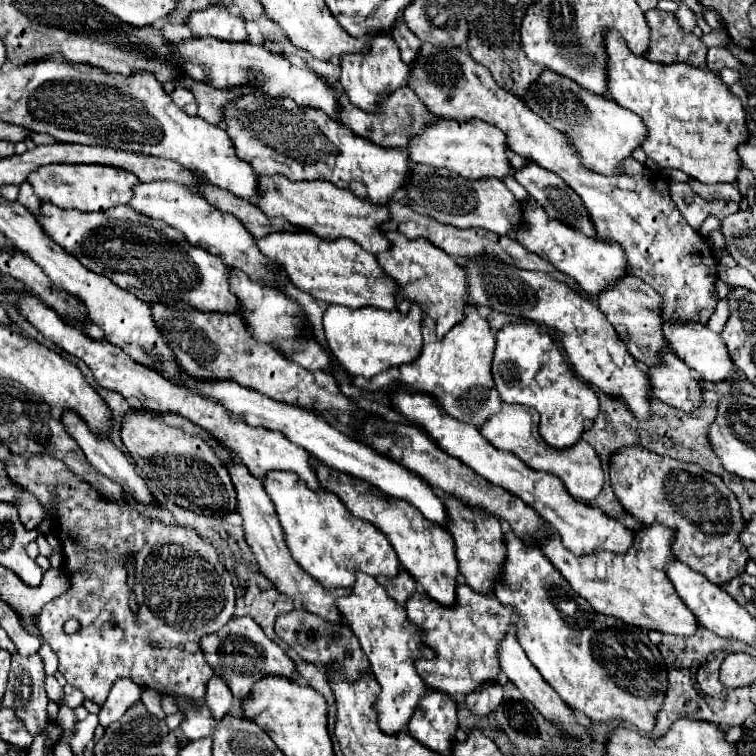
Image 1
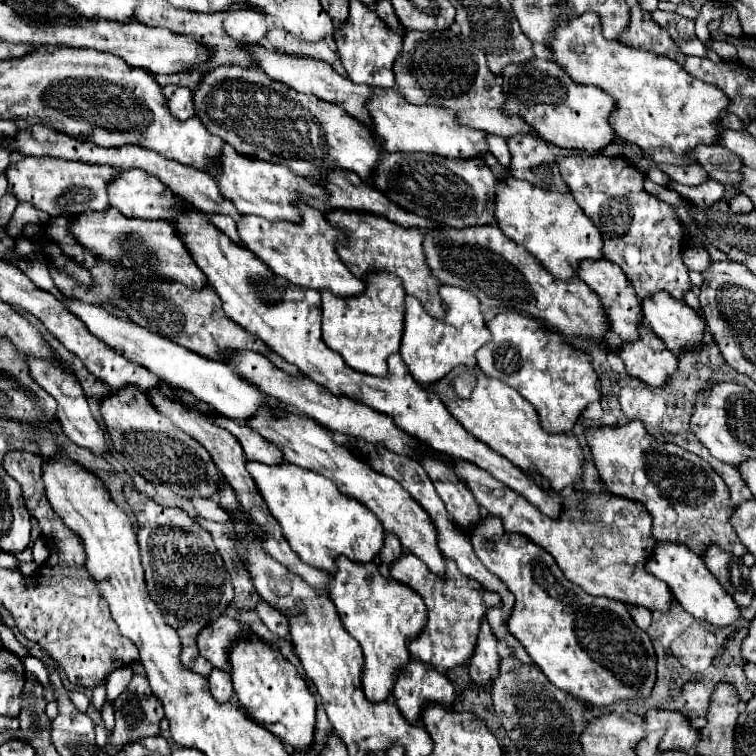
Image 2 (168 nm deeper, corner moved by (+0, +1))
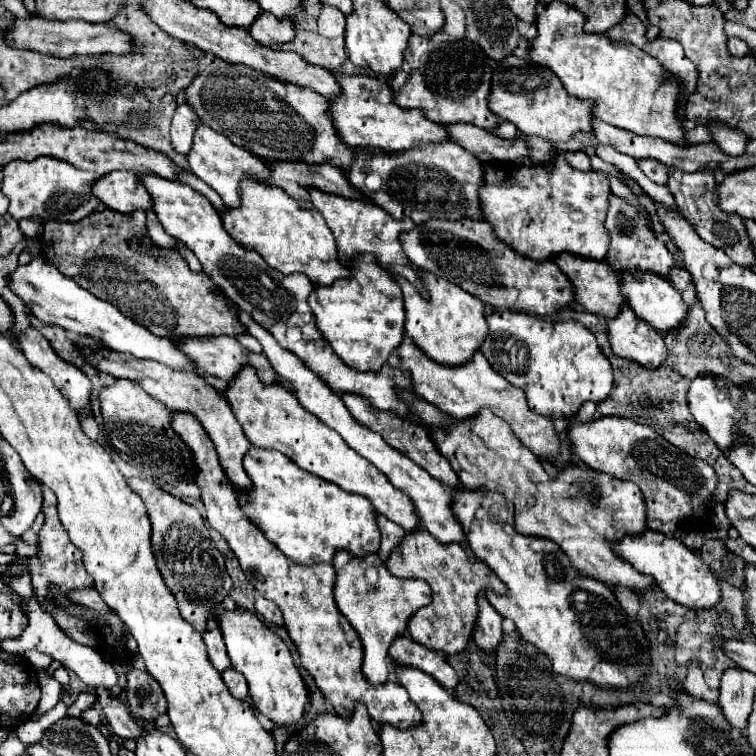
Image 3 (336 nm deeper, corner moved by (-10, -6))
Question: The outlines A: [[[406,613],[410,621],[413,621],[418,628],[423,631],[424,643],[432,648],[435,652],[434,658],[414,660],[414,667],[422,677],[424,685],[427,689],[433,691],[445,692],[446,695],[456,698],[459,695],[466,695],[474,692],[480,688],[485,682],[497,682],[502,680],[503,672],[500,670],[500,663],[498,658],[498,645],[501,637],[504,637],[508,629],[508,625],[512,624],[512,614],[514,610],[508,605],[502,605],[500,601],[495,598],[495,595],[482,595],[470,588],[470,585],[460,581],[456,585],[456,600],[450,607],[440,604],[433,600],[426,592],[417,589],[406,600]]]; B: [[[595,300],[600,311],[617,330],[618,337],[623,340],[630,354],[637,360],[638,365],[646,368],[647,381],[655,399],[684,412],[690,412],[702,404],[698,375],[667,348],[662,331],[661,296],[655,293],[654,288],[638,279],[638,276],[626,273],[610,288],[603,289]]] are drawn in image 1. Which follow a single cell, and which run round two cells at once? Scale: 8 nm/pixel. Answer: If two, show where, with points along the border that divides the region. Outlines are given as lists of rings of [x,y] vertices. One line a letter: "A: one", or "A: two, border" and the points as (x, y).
A: one
B: two, border (666, 348), (661, 348), (658, 351), (658, 360), (646, 368)

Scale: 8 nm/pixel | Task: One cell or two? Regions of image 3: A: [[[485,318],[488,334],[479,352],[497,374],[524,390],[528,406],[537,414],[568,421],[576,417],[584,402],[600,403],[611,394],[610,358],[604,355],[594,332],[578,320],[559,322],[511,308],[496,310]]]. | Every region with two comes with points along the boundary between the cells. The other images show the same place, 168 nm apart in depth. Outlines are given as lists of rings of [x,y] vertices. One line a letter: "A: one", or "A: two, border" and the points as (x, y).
A: one

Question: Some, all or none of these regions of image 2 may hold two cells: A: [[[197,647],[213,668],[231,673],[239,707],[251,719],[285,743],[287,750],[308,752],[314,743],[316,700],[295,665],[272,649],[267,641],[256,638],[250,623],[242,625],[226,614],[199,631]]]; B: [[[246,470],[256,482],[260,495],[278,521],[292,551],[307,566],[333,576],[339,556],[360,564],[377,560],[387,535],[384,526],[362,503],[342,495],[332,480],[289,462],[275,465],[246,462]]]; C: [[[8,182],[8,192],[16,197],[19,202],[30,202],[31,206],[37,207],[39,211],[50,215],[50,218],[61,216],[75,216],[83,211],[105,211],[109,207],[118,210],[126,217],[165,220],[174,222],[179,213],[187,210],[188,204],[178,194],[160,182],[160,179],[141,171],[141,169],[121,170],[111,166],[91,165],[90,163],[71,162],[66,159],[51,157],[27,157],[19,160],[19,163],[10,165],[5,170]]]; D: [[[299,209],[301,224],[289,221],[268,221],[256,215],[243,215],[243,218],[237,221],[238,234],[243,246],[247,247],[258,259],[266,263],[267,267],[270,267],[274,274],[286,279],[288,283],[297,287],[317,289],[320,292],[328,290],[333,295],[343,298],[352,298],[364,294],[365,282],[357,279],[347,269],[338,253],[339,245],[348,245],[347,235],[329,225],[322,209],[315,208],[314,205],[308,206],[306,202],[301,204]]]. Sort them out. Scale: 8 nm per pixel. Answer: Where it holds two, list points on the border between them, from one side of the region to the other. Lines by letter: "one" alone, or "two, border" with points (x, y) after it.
A: two, border (255, 637), (236, 642), (231, 647), (229, 650), (231, 672)
B: one
C: two, border (120, 171), (106, 186), (109, 206)
D: one

